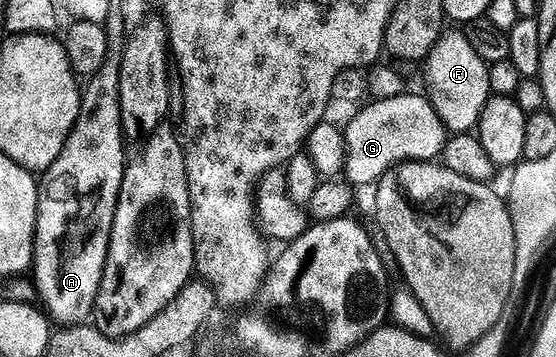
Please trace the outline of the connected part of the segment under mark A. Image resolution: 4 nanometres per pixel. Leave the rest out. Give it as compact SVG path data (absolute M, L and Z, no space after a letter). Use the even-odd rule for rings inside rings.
M106 64L88 83L89 94L87 90L81 103L81 117L77 120L77 127L73 129L59 160L55 160L51 169L44 171L39 182L41 196L37 209L37 251L33 254L31 278L37 285L38 296L48 317L54 323L63 322L59 324L66 327L90 321L105 275L109 241L127 165L127 139L121 126L120 74L120 65Z

